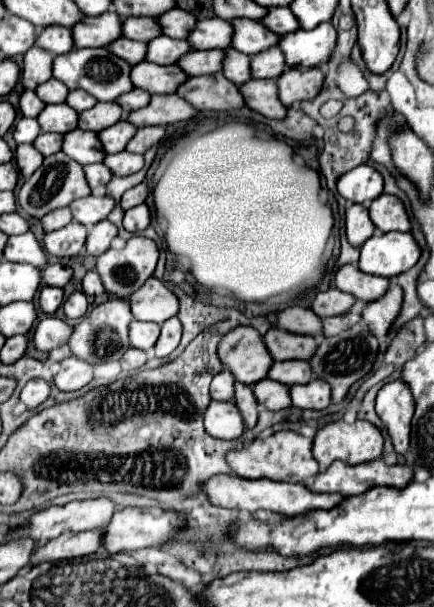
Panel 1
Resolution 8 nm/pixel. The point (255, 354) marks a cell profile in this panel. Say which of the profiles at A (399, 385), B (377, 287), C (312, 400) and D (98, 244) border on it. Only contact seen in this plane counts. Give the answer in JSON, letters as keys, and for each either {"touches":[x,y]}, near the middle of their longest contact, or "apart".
{"A":"apart","B":"apart","C":"apart","D":"apart"}

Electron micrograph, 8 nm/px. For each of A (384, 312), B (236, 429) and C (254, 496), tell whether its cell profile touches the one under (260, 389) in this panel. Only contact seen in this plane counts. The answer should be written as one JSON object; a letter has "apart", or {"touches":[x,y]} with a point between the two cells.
{"A":"apart","B":"apart","C":"apart"}

